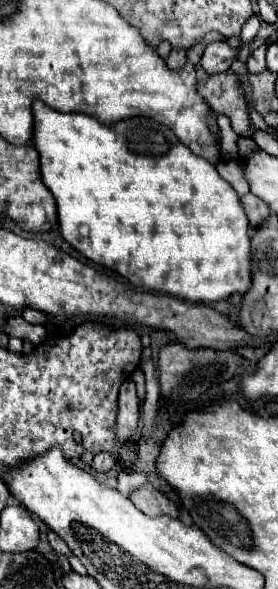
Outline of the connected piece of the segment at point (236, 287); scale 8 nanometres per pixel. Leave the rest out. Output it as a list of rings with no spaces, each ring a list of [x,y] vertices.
[[[34,101],[32,111],[34,111],[34,147],[40,153],[40,173],[42,173],[44,185],[56,197],[58,223],[60,223],[62,237],[74,249],[78,249],[86,259],[120,273],[134,287],[140,287],[144,291],[166,293],[166,295],[172,295],[172,297],[178,297],[184,301],[192,301],[192,303],[222,301],[234,293],[244,295],[252,287],[250,225],[248,225],[248,219],[246,219],[238,193],[232,189],[232,185],[228,181],[224,181],[218,175],[214,165],[210,165],[206,159],[190,153],[190,149],[186,145],[182,145],[172,135],[172,131],[168,131],[166,125],[158,125],[156,121],[148,121],[148,119],[132,119],[132,121],[122,121],[116,125],[100,125],[96,119],[92,119],[84,113],[60,113],[42,101]]]

